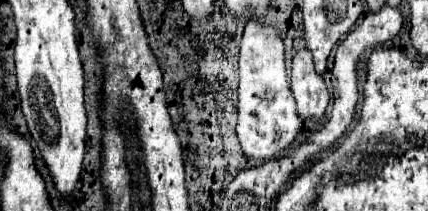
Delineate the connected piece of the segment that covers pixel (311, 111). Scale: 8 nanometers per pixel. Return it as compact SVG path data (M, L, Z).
M307 48L299 50L293 58L291 92L297 102L297 112L303 120L321 122L329 106L329 90L323 78L313 68L313 58Z

